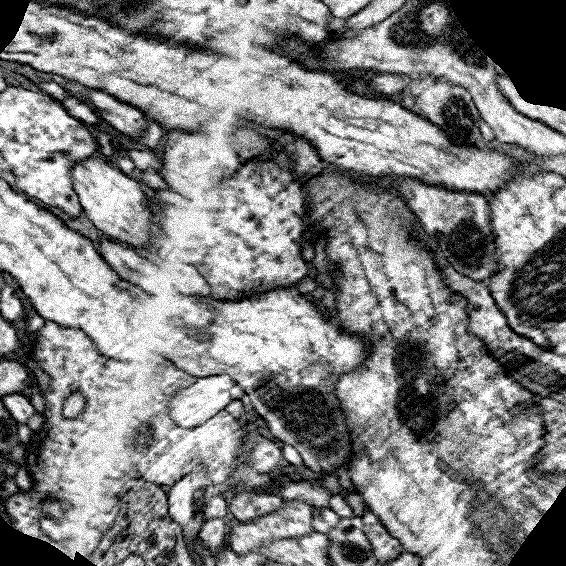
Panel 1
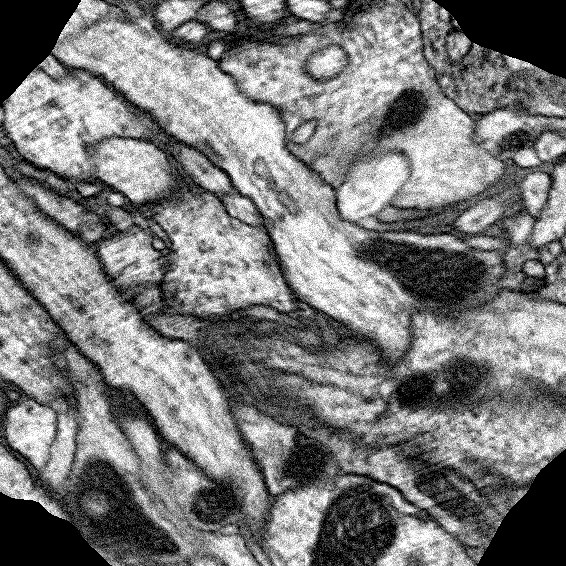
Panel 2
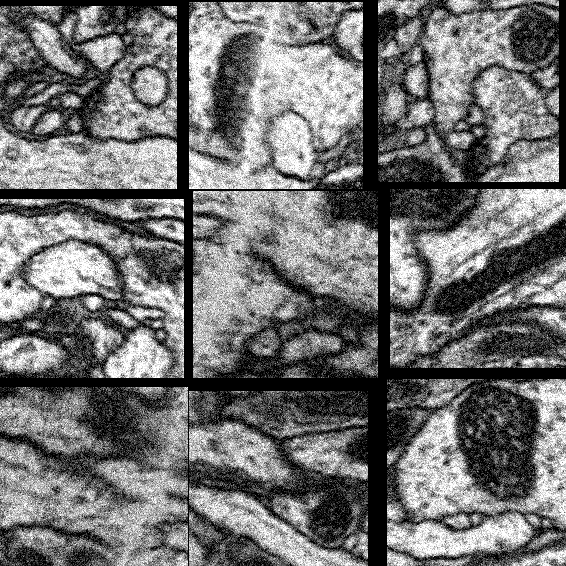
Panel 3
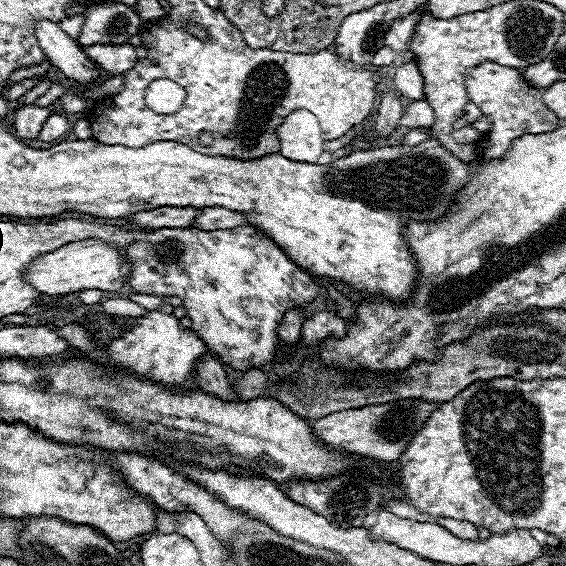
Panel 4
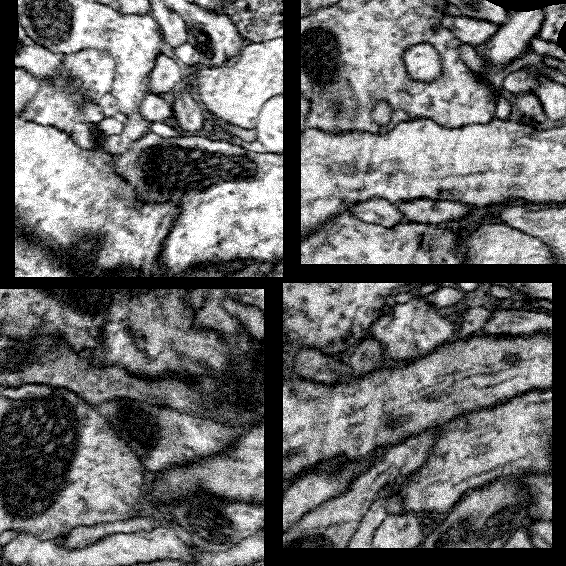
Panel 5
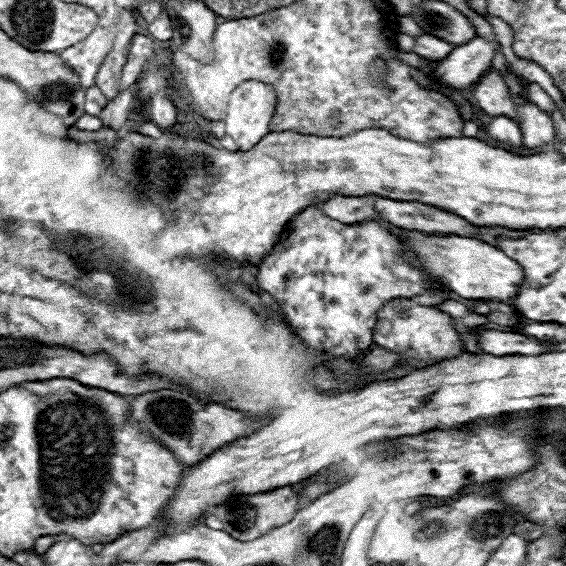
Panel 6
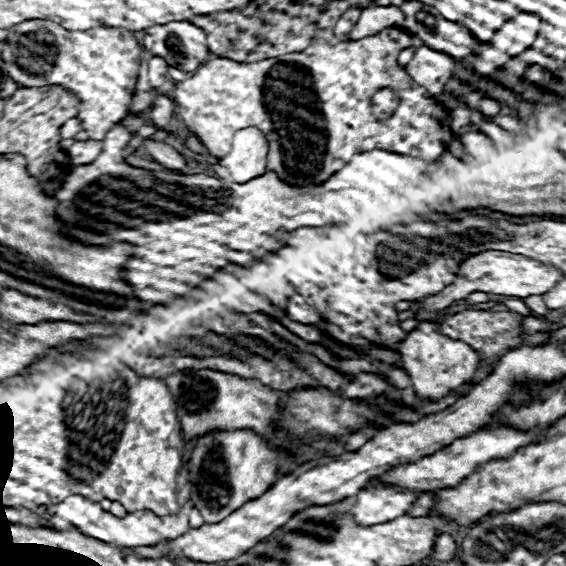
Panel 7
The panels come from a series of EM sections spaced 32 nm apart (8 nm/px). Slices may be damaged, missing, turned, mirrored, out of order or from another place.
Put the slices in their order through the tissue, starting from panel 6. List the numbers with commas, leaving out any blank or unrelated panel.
6, 1, 2, 5, 4, 3, 7

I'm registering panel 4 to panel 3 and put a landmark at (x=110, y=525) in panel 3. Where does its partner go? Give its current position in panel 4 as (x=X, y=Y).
(x=113, y=519)

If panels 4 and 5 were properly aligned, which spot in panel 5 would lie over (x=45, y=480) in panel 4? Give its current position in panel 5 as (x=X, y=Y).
(x=509, y=439)

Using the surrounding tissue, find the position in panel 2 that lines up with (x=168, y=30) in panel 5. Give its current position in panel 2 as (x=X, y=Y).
(x=553, y=152)

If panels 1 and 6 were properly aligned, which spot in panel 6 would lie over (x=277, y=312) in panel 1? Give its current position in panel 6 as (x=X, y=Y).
(x=252, y=233)

